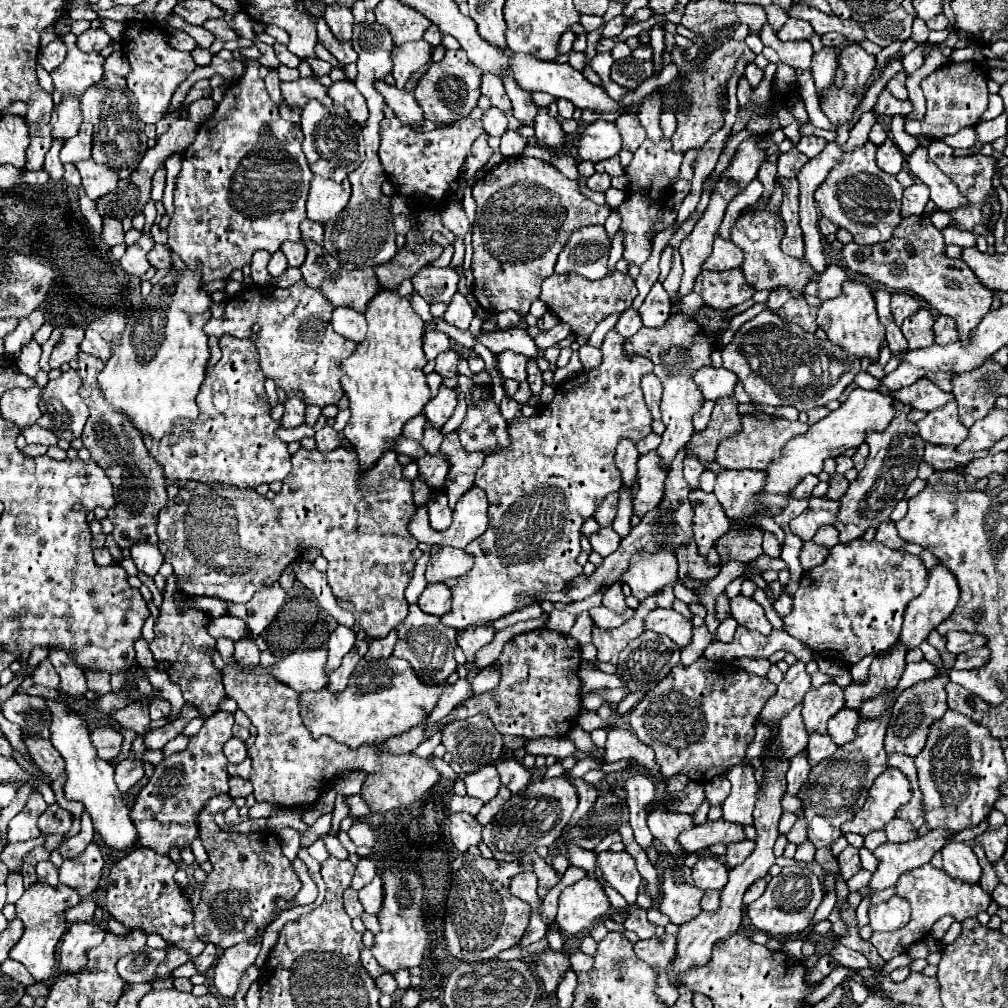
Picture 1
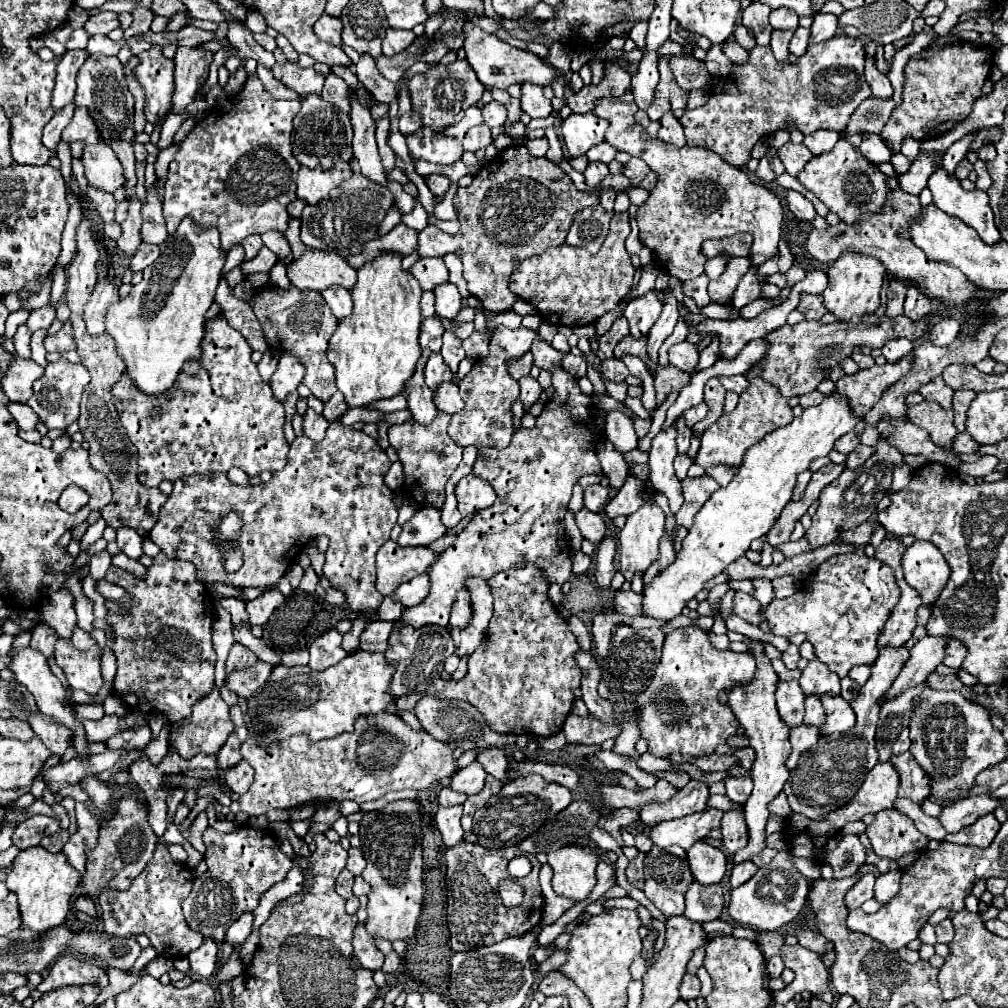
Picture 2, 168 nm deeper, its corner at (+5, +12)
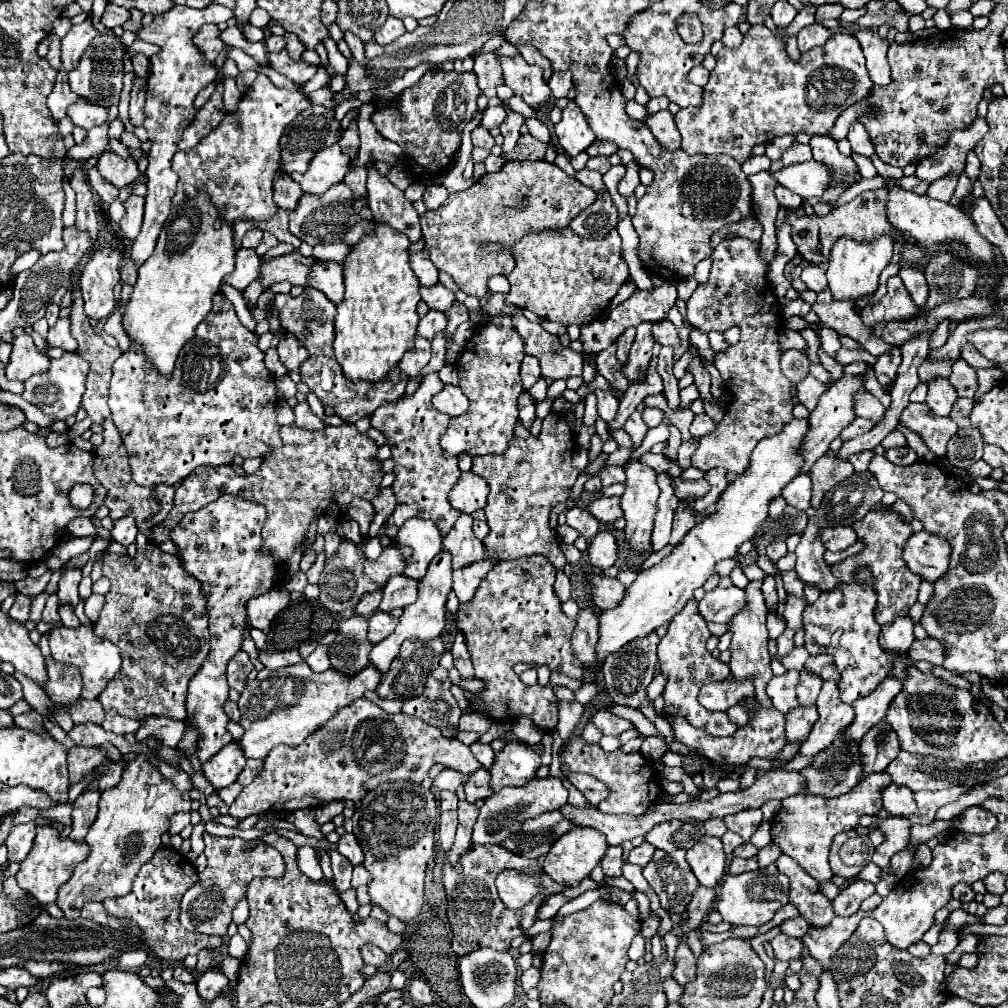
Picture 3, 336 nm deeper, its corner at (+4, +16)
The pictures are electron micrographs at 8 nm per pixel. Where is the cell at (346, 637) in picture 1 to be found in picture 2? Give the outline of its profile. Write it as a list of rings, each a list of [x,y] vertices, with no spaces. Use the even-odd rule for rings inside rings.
[[[330,630],[324,636],[316,638],[310,644],[310,668],[312,670],[324,670],[334,666],[336,662],[340,662],[342,658],[346,658],[346,650],[340,644],[342,636],[338,634],[338,630]]]

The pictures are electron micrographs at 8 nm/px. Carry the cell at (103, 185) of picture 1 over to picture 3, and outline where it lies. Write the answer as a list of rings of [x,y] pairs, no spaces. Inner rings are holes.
[[[113,150],[103,152],[97,160],[97,170],[99,174],[113,186],[123,188],[127,184],[131,184],[137,176],[139,176],[139,168],[137,162],[133,158],[125,160],[119,154],[115,154]]]

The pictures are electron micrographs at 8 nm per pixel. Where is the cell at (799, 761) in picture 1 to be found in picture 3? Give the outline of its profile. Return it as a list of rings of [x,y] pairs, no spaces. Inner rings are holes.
[[[795,708],[785,716],[787,720],[787,742],[803,744],[809,738],[813,724],[817,722],[817,708]]]

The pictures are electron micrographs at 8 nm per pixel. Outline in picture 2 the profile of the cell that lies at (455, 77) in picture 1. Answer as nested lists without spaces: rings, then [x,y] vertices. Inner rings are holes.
[[[456,60],[450,66],[438,64],[426,74],[416,74],[408,86],[412,110],[420,116],[422,126],[432,128],[434,132],[442,132],[444,128],[460,122],[464,112],[470,106],[476,106],[476,102],[482,98],[482,92],[484,86],[480,84],[480,80],[476,80],[476,72],[472,72],[466,60]]]

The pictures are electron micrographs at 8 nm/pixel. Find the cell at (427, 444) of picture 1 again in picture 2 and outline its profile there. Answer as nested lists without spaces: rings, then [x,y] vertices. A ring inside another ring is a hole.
[[[428,348],[422,350],[422,356],[416,364],[416,372],[414,372],[412,380],[408,380],[408,388],[404,390],[408,394],[408,410],[412,412],[416,422],[420,422],[420,424],[428,424],[436,416],[436,406],[432,402],[432,392],[424,384],[424,366],[426,366],[430,354],[432,352],[428,352]]]

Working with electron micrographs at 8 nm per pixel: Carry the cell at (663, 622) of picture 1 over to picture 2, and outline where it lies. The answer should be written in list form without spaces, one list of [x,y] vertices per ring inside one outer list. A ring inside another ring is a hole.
[[[618,590],[614,594],[614,610],[618,614],[628,614],[628,616],[640,616],[642,614],[642,594],[636,594],[632,590],[624,592]]]

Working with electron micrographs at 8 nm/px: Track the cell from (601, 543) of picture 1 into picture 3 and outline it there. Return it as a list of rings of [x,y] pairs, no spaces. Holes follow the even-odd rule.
[[[577,506],[567,512],[567,524],[573,526],[573,528],[575,528],[581,536],[585,536],[587,540],[591,540],[591,538],[597,534],[597,530],[599,530],[597,518],[591,516],[589,510],[577,508]]]

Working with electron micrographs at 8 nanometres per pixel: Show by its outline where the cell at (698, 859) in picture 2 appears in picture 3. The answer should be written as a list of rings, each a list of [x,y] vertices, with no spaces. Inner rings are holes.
[[[703,836],[687,850],[687,862],[701,886],[715,888],[725,874],[725,852],[719,838]]]

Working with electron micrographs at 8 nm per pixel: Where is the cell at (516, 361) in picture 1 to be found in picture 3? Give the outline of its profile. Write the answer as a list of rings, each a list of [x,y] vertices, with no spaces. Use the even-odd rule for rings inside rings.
[[[525,356],[523,358],[523,364],[521,364],[521,380],[523,380],[523,388],[531,388],[535,382],[537,382],[537,378],[541,376],[541,372],[539,372],[539,360],[535,358],[535,356]]]

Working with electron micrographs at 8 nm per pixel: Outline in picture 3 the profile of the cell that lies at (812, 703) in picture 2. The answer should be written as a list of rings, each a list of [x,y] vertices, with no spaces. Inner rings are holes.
[[[801,672],[801,682],[797,686],[797,698],[801,702],[803,708],[809,708],[809,706],[815,706],[817,704],[817,698],[819,698],[819,692],[821,692],[821,684],[823,680],[809,674],[809,672]]]

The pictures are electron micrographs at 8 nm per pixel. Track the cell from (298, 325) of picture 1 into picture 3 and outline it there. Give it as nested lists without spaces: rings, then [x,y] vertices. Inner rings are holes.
[[[309,286],[309,290],[299,294],[297,298],[293,298],[291,294],[277,294],[273,308],[279,312],[279,330],[291,332],[309,352],[309,358],[301,364],[301,380],[311,388],[311,392],[317,394],[317,398],[321,400],[321,404],[325,408],[333,406],[337,416],[351,418],[349,422],[355,424],[357,418],[369,416],[381,404],[399,400],[405,394],[405,386],[409,380],[405,380],[405,376],[401,376],[399,368],[397,368],[397,372],[393,372],[393,376],[389,376],[389,380],[383,380],[383,382],[373,383],[362,380],[353,383],[345,380],[337,360],[333,360],[335,306],[331,304],[331,300],[323,292]]]

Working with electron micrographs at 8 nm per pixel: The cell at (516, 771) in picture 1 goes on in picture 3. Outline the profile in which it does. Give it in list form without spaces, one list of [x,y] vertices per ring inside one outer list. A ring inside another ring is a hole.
[[[475,742],[475,744],[471,744],[469,748],[471,748],[471,752],[475,754],[475,758],[483,764],[483,768],[491,768],[491,766],[493,766],[493,762],[495,762],[495,752],[493,752],[493,748],[491,748],[489,744],[479,744],[479,742]]]

